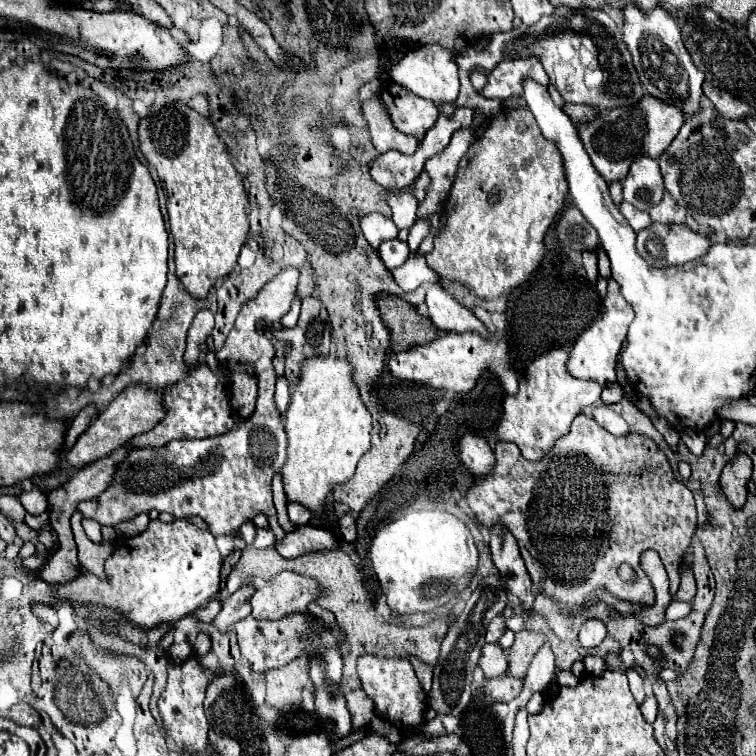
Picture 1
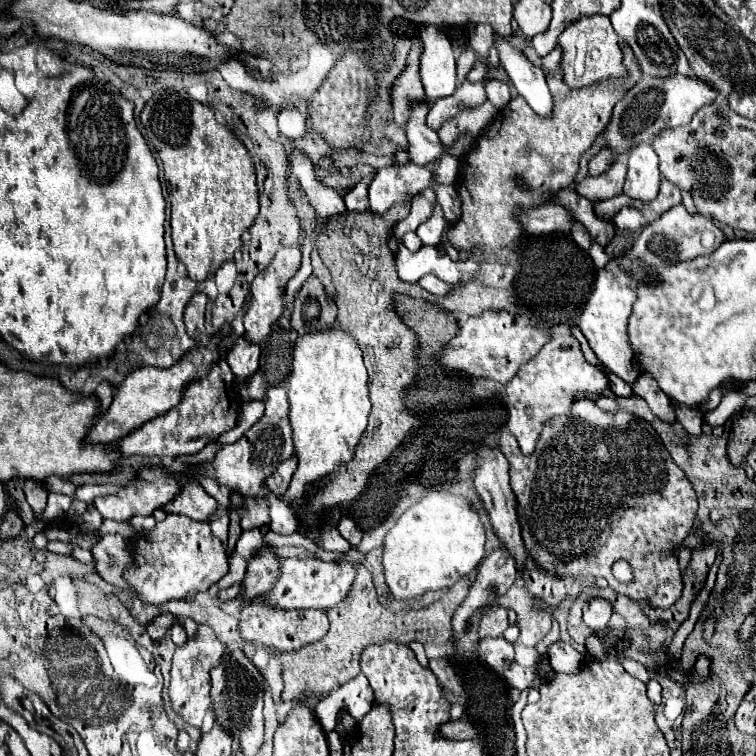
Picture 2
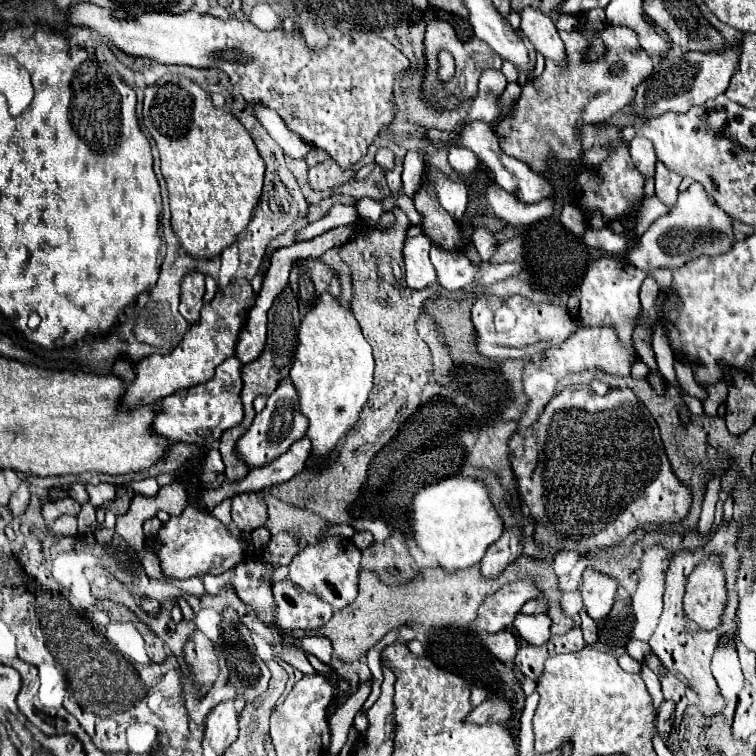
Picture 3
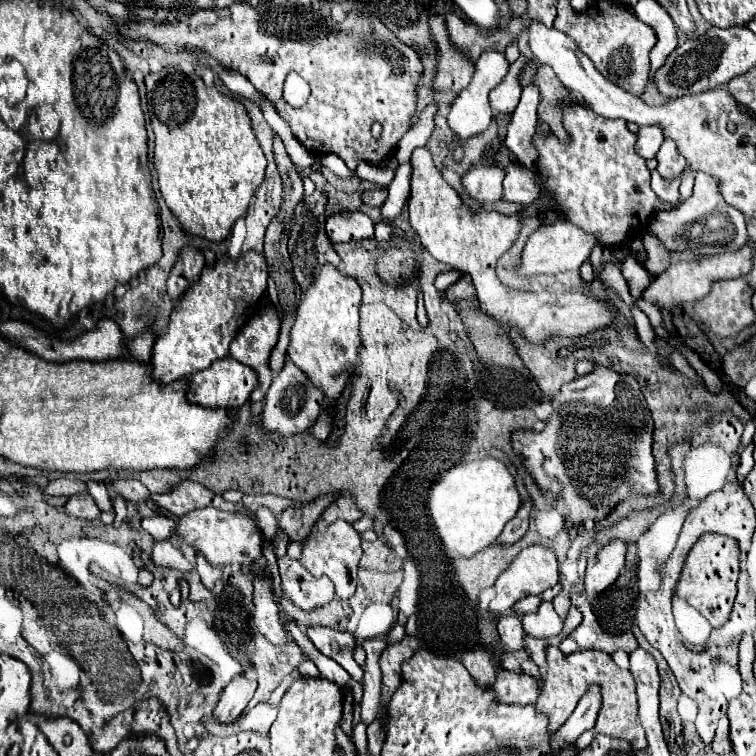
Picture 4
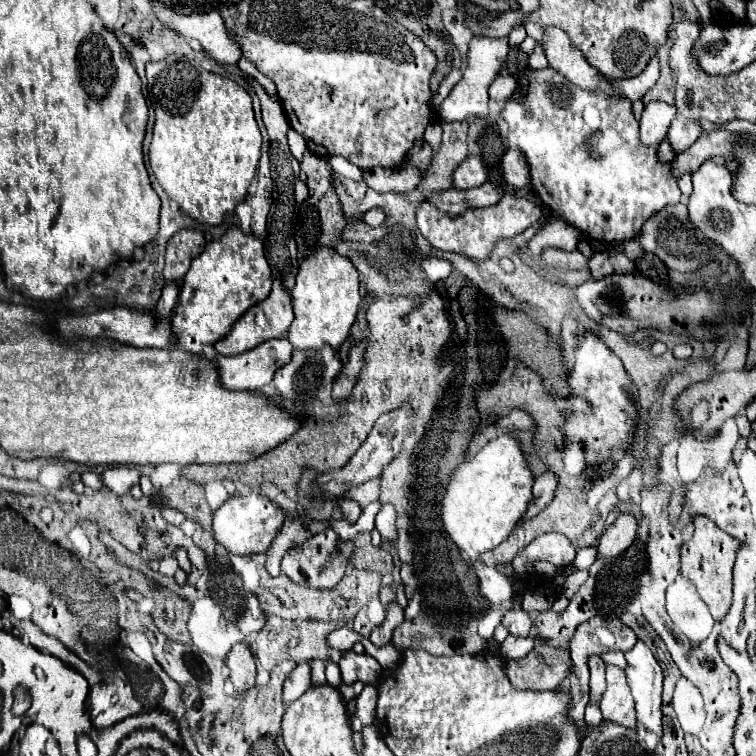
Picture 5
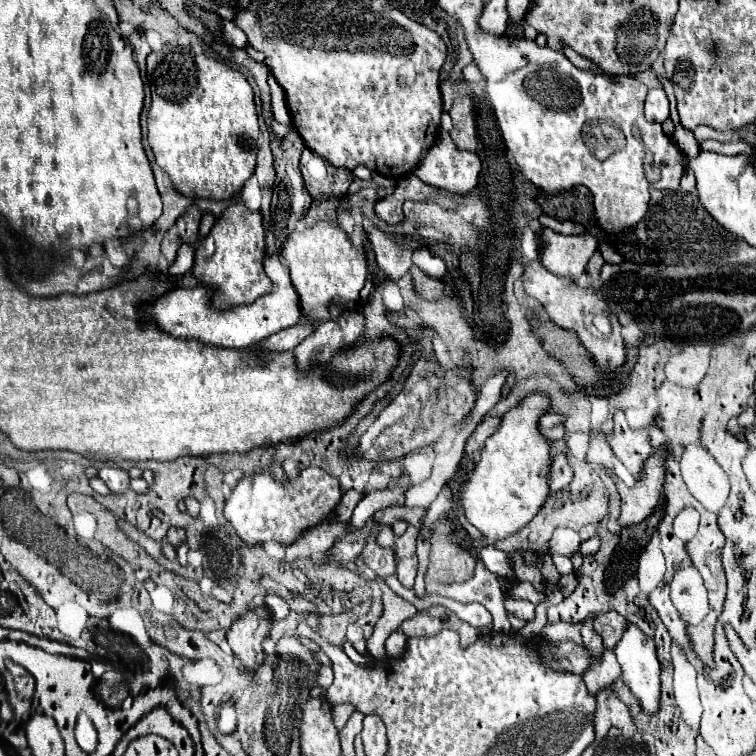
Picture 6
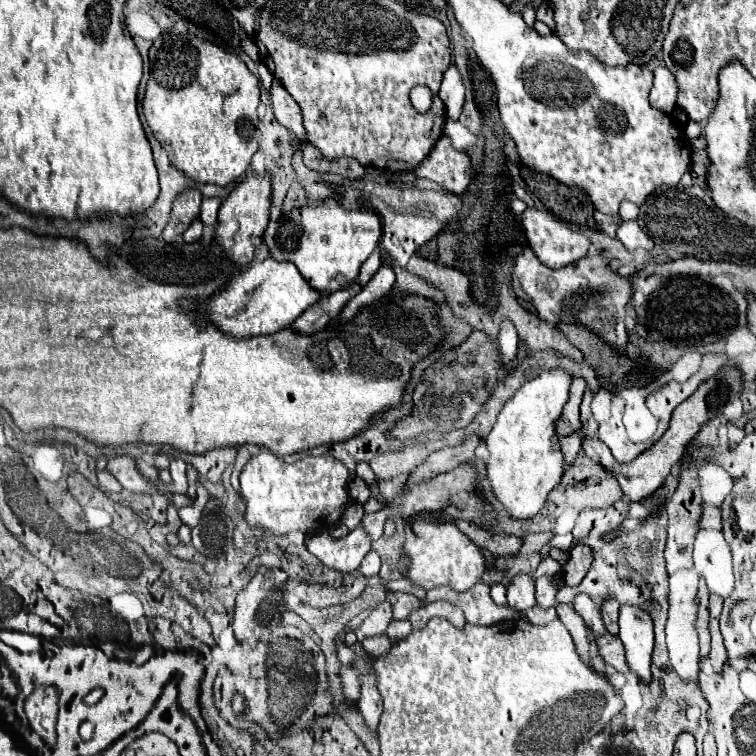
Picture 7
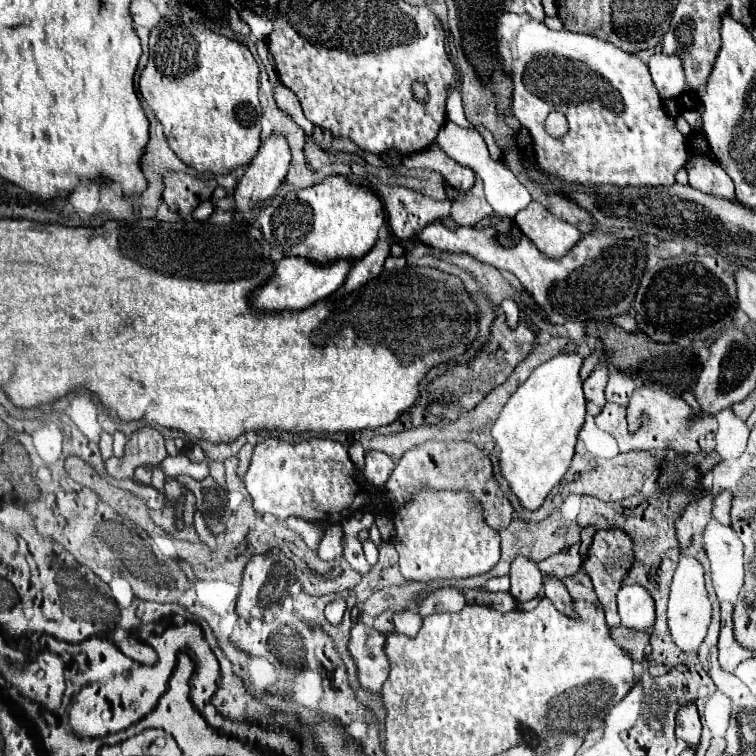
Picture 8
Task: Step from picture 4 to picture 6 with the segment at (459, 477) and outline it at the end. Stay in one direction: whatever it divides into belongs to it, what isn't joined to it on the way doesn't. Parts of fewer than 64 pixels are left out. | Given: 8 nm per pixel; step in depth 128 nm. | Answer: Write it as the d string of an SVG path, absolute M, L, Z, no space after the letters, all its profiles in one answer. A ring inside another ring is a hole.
M532 392L520 400L516 408L502 414L496 432L482 448L482 460L462 490L460 504L464 506L468 522L482 530L490 544L524 528L548 498L552 448L550 440L540 432L538 422L550 410L550 402L548 394ZM474 542L476 546L476 570L474 576L464 582L462 586L438 586L438 594L454 598L458 602L480 602L488 608L488 612L494 618L494 630L510 632L510 622L506 618L504 610L504 594L500 588L500 578L492 574L480 560L478 550L480 542Z

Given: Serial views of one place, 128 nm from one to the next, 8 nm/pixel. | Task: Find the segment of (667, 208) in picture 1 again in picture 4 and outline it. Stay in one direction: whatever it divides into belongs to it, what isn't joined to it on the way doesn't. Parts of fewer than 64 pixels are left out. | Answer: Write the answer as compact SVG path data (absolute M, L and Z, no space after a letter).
M670 138L664 140L664 144L660 146L660 150L656 154L656 160L658 160L658 172L664 178L674 178L674 176L678 176L686 168L684 156L678 152L676 142L670 140Z

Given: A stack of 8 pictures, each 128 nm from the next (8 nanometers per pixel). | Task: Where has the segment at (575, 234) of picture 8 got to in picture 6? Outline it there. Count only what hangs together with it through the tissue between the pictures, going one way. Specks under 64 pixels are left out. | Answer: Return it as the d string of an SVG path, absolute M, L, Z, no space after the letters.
M542 228L538 234L538 246L540 260L550 272L578 280L586 270L590 256L596 252L598 240L592 234L564 236L550 228Z

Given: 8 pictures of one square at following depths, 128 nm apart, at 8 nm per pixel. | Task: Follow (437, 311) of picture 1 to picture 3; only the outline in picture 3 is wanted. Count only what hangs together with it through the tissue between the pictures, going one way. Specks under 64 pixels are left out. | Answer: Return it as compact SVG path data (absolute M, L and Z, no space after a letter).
M426 236L408 238L404 246L404 264L406 264L406 282L410 288L424 288L436 280L436 272L428 260L432 242Z

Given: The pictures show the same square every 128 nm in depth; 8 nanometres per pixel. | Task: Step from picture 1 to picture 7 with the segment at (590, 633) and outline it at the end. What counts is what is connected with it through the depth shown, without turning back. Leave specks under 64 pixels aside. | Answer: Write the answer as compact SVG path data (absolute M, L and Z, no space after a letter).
M726 364L716 376L704 380L704 382L696 388L696 392L674 410L672 420L670 420L670 428L664 432L664 436L662 436L656 444L652 444L648 450L644 450L636 460L632 460L632 462L628 462L628 464L616 462L614 456L610 454L608 446L606 446L604 442L600 442L598 438L594 438L594 436L592 436L592 438L590 438L590 436L588 436L588 438L582 438L582 444L584 444L582 450L584 450L592 460L600 462L602 466L606 466L606 468L616 476L622 492L628 496L628 500L640 502L642 498L650 496L654 490L658 490L658 488L662 486L662 482L664 482L664 480L668 478L668 474L670 474L670 468L684 456L690 440L698 434L700 426L702 426L704 422L708 422L710 418L714 418L718 412L722 412L722 408L724 408L730 400L738 398L742 392L744 392L742 372L740 372L734 364Z

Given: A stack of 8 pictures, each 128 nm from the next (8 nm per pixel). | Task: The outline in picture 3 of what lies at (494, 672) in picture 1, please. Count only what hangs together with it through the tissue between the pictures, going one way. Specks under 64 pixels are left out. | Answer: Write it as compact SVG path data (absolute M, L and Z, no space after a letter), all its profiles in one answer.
M500 630L496 634L488 634L486 646L496 658L510 664L518 652L518 638L514 636L512 630Z

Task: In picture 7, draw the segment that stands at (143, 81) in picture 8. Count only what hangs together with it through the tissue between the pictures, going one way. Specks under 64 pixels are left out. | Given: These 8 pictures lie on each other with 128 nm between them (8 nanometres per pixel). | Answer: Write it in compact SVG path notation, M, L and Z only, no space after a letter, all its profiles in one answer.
M166 32L160 34L150 48L150 80L142 100L142 112L152 128L154 136L160 140L168 152L170 162L186 172L196 182L208 182L226 186L246 174L250 160L258 148L258 102L260 102L260 80L248 70L248 66L224 48L208 42L204 38L186 34Z

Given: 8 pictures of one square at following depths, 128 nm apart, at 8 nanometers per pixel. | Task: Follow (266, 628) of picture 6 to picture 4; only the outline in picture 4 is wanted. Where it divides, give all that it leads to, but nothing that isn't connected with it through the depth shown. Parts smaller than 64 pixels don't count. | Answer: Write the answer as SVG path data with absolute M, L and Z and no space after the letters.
M244 672L234 676L232 682L224 688L220 702L214 708L214 716L220 722L232 722L244 712L244 708L254 696L254 690L256 690L256 680L248 680Z

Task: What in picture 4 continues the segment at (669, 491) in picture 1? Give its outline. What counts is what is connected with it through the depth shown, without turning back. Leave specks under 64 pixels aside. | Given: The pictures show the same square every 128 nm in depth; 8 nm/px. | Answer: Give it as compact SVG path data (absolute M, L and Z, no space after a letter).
M600 364L586 376L564 384L560 388L562 398L554 398L554 412L546 420L540 434L532 430L514 434L514 450L524 458L524 466L536 478L538 486L552 496L556 496L556 510L566 520L570 516L568 500L562 488L576 488L574 494L582 494L582 520L594 518L602 520L606 514L628 494L658 494L654 456L652 456L652 416L646 406L644 394L638 380L632 374L614 372Z

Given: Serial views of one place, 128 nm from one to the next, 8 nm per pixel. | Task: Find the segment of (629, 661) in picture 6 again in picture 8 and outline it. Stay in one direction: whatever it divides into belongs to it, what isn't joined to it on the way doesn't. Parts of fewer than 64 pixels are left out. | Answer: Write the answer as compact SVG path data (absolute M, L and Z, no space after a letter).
M624 582L618 592L618 612L622 624L634 630L650 630L654 626L654 600L650 592L636 584Z

